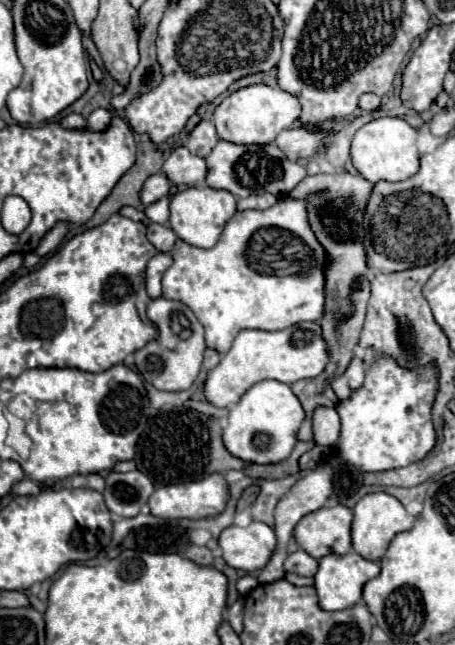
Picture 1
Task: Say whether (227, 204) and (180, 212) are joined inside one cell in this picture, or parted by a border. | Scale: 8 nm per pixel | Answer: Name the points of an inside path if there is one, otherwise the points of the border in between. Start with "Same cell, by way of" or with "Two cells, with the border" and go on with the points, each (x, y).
Same cell, by way of (224, 194), (215, 199), (199, 218)

